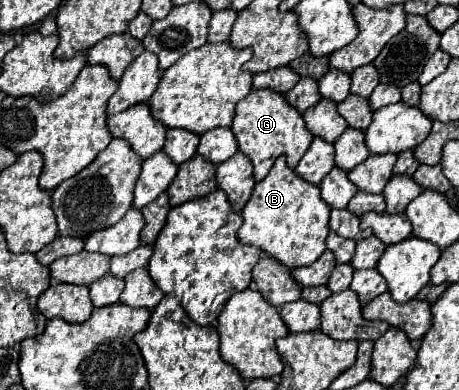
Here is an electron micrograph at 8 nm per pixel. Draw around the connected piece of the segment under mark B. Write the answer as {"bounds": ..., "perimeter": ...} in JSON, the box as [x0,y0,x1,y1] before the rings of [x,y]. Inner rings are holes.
{"bounds":[237,155,331,269],"perimeter":[[[281,155],[269,175],[255,183],[253,195],[241,211],[245,221],[237,237],[241,243],[261,247],[267,255],[275,257],[291,269],[311,265],[327,249],[325,239],[329,235],[329,213],[331,207],[323,203],[319,187],[295,175],[295,169],[287,167],[287,161]]]}

